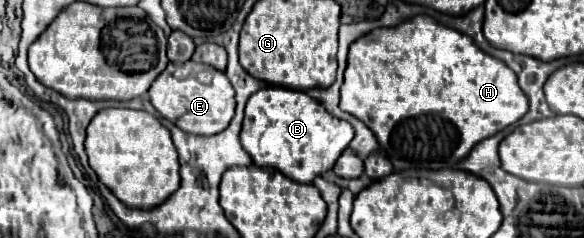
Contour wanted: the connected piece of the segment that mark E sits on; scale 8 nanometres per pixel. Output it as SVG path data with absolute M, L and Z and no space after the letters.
M194 60L182 64L170 62L166 70L152 82L148 96L152 106L166 120L174 122L180 130L188 134L202 134L202 136L222 132L230 124L236 108L234 88L226 78L226 74L216 68L210 68L208 64L198 64Z

